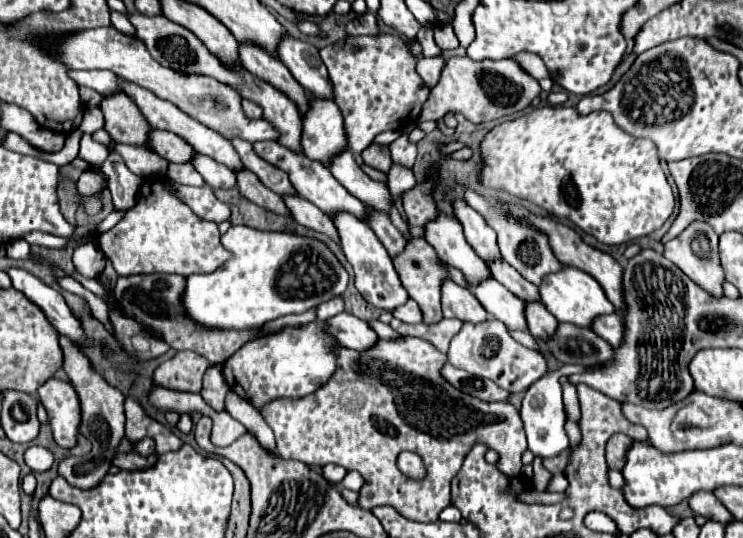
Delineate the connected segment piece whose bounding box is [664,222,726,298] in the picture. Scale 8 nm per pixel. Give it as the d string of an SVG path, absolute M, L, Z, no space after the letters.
M694 222L692 226L686 228L680 236L664 244L664 256L676 264L690 280L694 280L700 288L704 288L708 294L714 298L724 298L724 288L722 284L726 282L722 262L718 258L718 234L704 222Z

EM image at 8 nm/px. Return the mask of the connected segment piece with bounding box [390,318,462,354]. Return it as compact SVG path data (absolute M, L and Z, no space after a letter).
M392 318L390 326L400 332L402 336L418 336L422 340L432 342L440 352L448 352L448 344L452 336L458 332L462 322L458 318L442 318L436 324L406 324L398 318Z

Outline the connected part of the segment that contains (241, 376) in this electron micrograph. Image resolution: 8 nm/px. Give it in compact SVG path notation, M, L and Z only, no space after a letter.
M326 322L284 326L274 334L246 342L224 362L224 378L230 390L260 410L274 398L302 398L324 386L338 368L338 348L340 344L326 330Z

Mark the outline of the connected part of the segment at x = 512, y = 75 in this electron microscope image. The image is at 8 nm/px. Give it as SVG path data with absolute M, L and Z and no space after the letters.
M454 56L444 64L440 72L440 80L430 90L430 96L422 106L418 120L438 122L444 118L446 112L460 112L470 122L480 124L480 122L520 114L538 94L540 94L540 84L512 58L472 60L468 56Z

